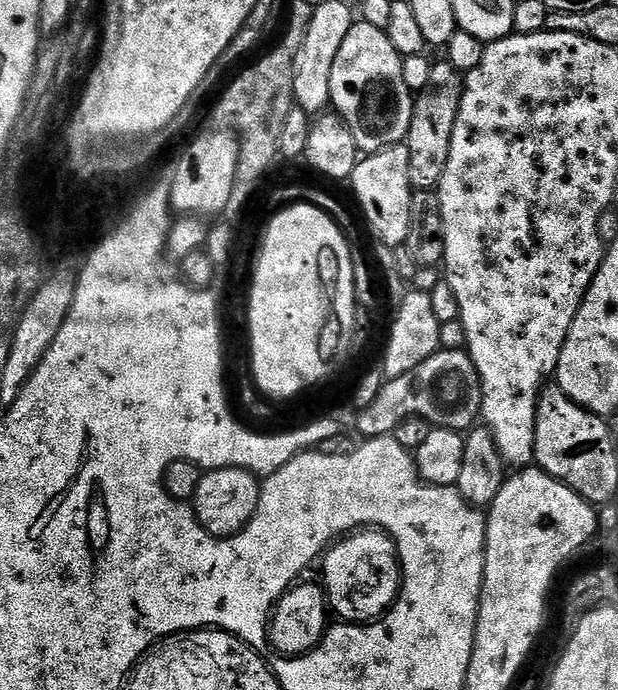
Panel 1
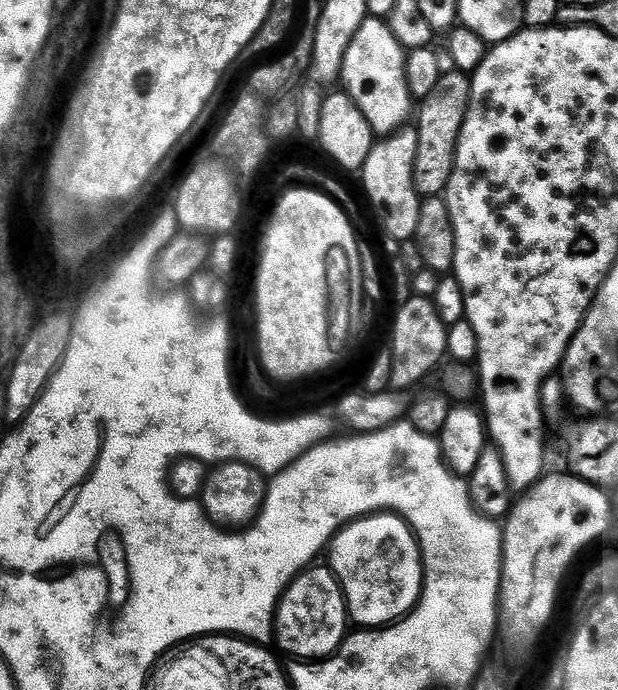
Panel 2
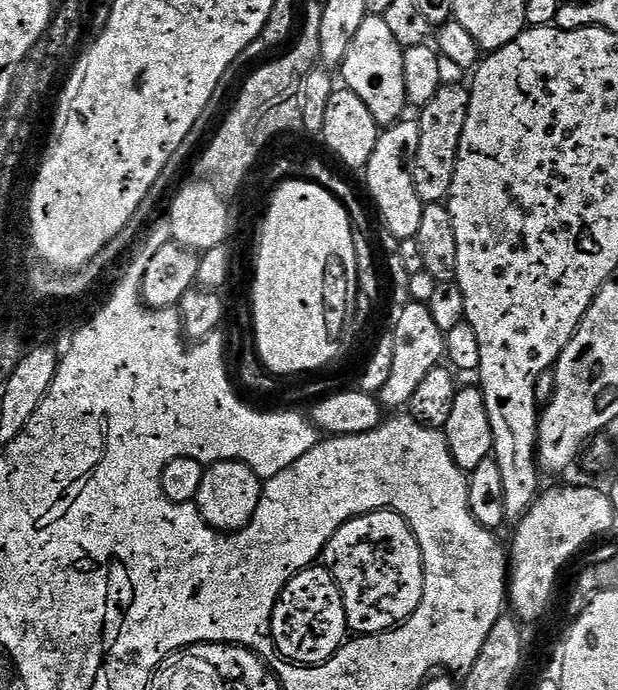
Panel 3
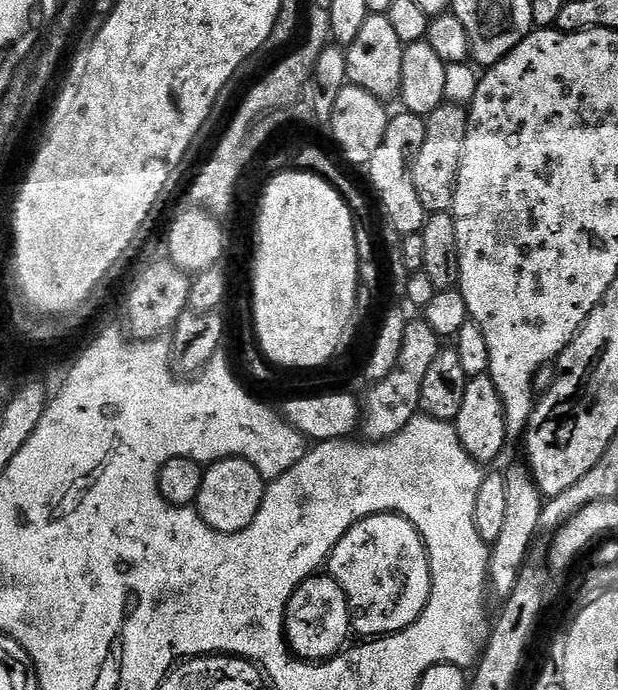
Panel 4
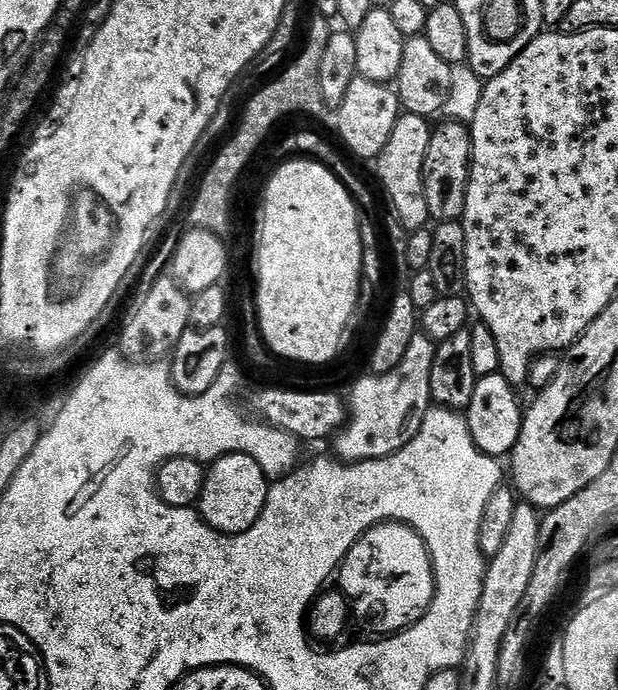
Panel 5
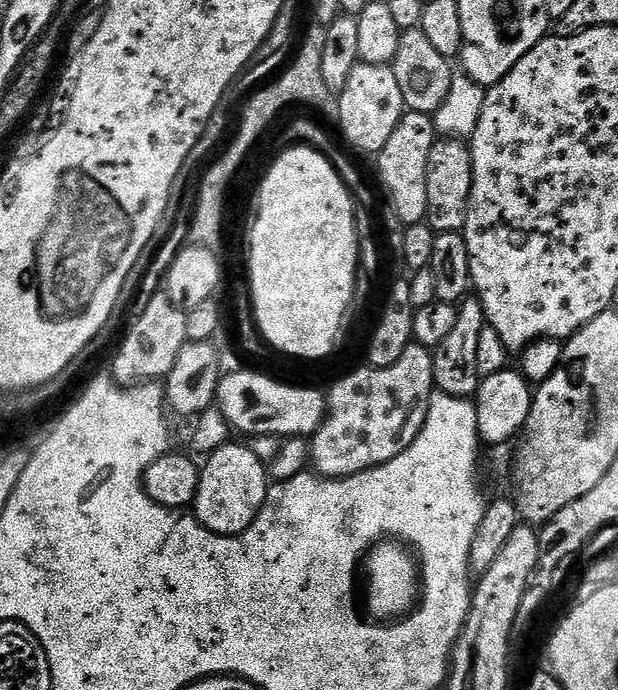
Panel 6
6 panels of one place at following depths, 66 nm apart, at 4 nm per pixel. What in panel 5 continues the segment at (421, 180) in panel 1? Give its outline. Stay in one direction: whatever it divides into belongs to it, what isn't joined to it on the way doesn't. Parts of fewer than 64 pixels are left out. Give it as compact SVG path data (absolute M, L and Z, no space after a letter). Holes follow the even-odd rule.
M448 118L445 124L436 124L432 129L430 146L424 163L424 193L426 210L433 221L460 220L464 214L468 172L472 169L472 134L467 123Z

